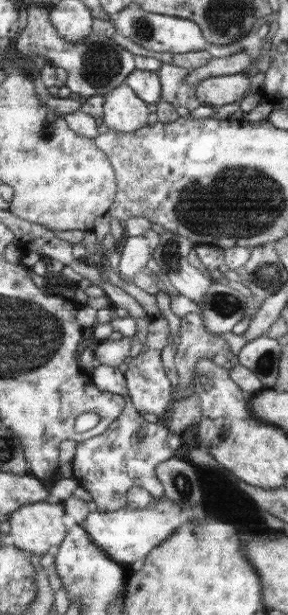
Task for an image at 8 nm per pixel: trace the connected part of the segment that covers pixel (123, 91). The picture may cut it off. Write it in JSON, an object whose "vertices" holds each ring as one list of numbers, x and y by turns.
{"vertices":[[128,82,107,95,105,109,106,114,102,118,102,121,106,128,134,132,150,125,150,114,152,114,150,103,145,98,142,98,141,94,138,94,138,91]]}

